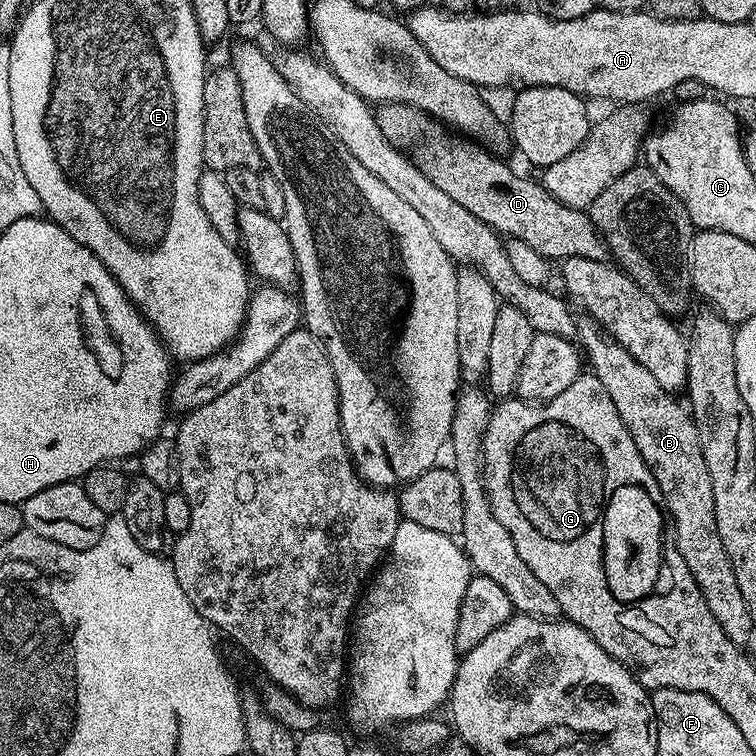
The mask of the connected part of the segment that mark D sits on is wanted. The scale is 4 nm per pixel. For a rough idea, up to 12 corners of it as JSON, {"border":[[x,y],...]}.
{"border":[[409,104],[378,130],[501,237],[552,262],[609,259],[587,211],[491,151],[420,132]]}

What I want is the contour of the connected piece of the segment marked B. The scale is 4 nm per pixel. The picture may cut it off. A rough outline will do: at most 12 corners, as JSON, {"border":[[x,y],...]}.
{"border":[[591,316],[576,336],[662,490],[714,622],[754,622],[691,411]]}

